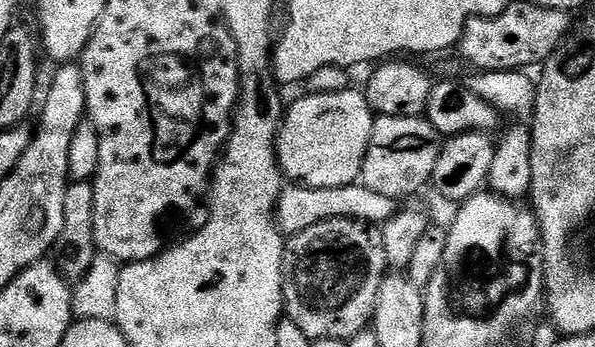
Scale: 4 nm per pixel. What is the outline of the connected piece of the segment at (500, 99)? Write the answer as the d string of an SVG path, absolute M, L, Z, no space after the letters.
M527 70L518 71L476 71L469 79L466 86L482 101L486 101L501 116L517 119L520 123L512 123L508 128L503 128L504 136L496 143L494 162L490 165L490 177L487 186L495 194L504 199L523 200L530 192L530 149L532 148L532 110L536 104L537 80L532 79Z

